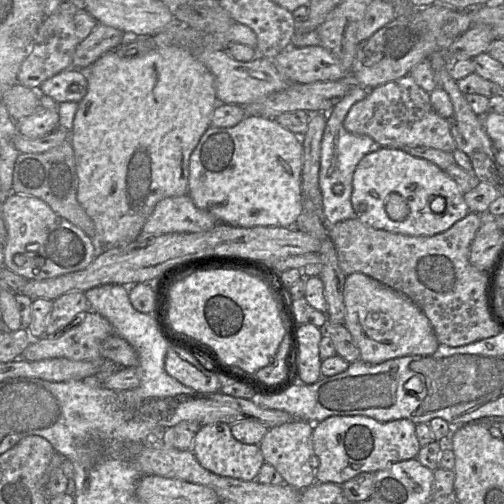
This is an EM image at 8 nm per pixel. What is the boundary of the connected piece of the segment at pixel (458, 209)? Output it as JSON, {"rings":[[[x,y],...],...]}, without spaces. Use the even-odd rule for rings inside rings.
{"rings":[[[386,147],[369,152],[358,163],[353,174],[351,204],[356,216],[363,223],[375,229],[409,236],[433,236],[442,233],[470,212],[464,200],[464,193],[462,193],[457,183],[444,170],[428,160],[414,157],[401,149]],[[393,192],[400,194],[406,200],[409,208],[408,216],[402,221],[390,219],[385,210],[386,197]],[[436,196],[443,197],[446,202],[445,210],[441,213],[433,212],[430,207],[432,200]]]}

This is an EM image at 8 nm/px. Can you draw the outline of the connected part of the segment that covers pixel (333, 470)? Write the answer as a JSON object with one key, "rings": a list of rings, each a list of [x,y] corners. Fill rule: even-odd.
{"rings":[[[331,416],[313,423],[312,441],[319,466],[316,482],[342,485],[360,473],[376,473],[393,463],[414,459],[420,451],[416,424],[408,419],[379,422],[371,417]]]}

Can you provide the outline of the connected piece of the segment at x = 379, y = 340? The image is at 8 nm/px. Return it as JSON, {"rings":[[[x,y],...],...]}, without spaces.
{"rings":[[[355,272],[346,277],[343,296],[344,326],[360,351],[361,361],[375,365],[394,358],[430,356],[436,352],[440,343],[428,318],[406,295]]]}

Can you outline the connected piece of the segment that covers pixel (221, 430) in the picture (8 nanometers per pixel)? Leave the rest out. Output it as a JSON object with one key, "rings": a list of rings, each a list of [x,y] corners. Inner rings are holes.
{"rings":[[[224,422],[202,425],[193,439],[191,451],[200,465],[208,471],[243,481],[255,481],[265,463],[259,445],[239,442],[231,433],[231,425]]]}

